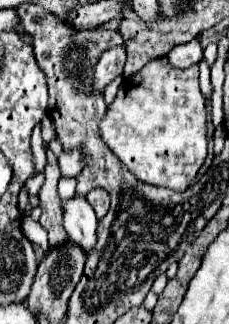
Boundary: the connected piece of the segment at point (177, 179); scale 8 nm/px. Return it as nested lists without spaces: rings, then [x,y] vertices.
[[[160,58],[126,78],[116,100],[100,122],[110,150],[146,184],[184,192],[206,158],[206,106],[198,86],[198,66],[170,70]]]

